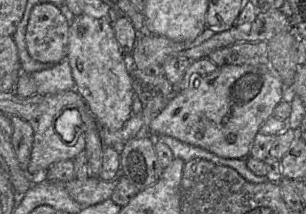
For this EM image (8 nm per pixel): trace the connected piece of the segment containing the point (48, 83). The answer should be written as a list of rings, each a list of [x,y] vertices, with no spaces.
[[[67,59],[50,68],[33,72],[30,76],[36,85],[36,94],[53,95],[75,88],[72,70]]]

